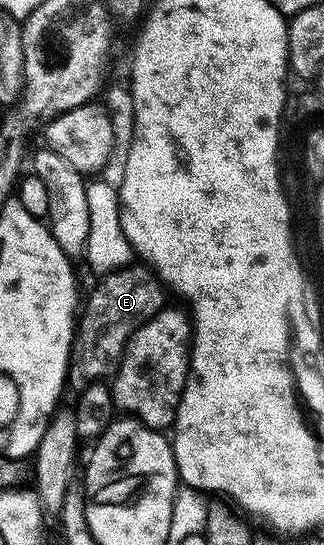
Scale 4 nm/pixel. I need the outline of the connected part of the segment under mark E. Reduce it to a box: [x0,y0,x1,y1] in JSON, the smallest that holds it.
[69,265,166,393]

